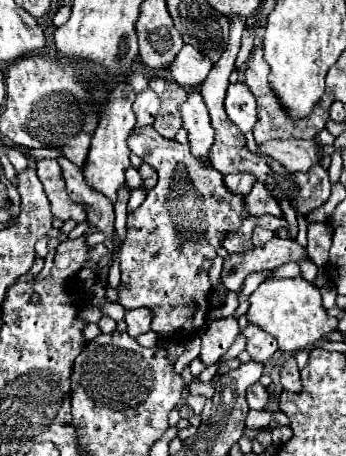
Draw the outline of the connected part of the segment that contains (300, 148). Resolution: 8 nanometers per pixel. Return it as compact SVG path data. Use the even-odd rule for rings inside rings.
M268 140L268 142L258 146L258 152L262 156L266 156L266 158L272 158L272 160L280 162L290 172L306 172L306 170L310 170L312 164L320 162L320 154L322 154L320 146L314 140Z

